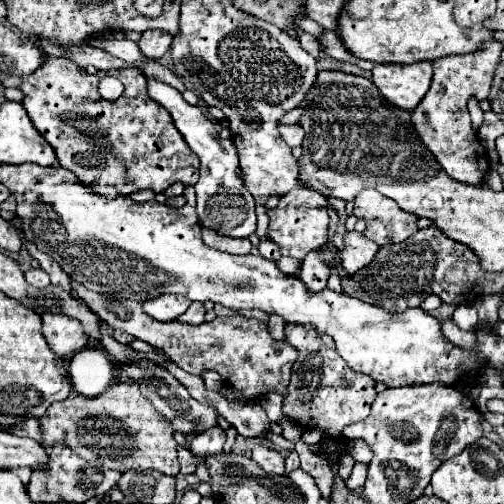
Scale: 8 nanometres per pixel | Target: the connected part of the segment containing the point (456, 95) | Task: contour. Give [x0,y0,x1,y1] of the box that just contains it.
[411,40,503,184]

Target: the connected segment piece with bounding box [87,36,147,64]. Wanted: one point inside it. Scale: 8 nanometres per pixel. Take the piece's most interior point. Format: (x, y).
(125, 49)

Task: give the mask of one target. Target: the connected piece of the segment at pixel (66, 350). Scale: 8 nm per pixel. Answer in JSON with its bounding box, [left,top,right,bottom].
[43,314,87,356]

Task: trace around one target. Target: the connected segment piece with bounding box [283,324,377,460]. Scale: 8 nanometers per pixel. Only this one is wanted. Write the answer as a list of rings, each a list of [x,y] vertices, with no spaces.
[[[287,324],[285,342],[297,348],[299,356],[295,368],[291,368],[291,382],[287,386],[287,396],[283,400],[283,414],[303,428],[319,428],[323,432],[317,444],[317,454],[339,460],[341,456],[341,430],[353,422],[365,420],[371,412],[371,402],[375,400],[375,382],[369,376],[357,374],[347,368],[345,360],[337,354],[335,342],[327,334],[319,334],[307,324]]]

